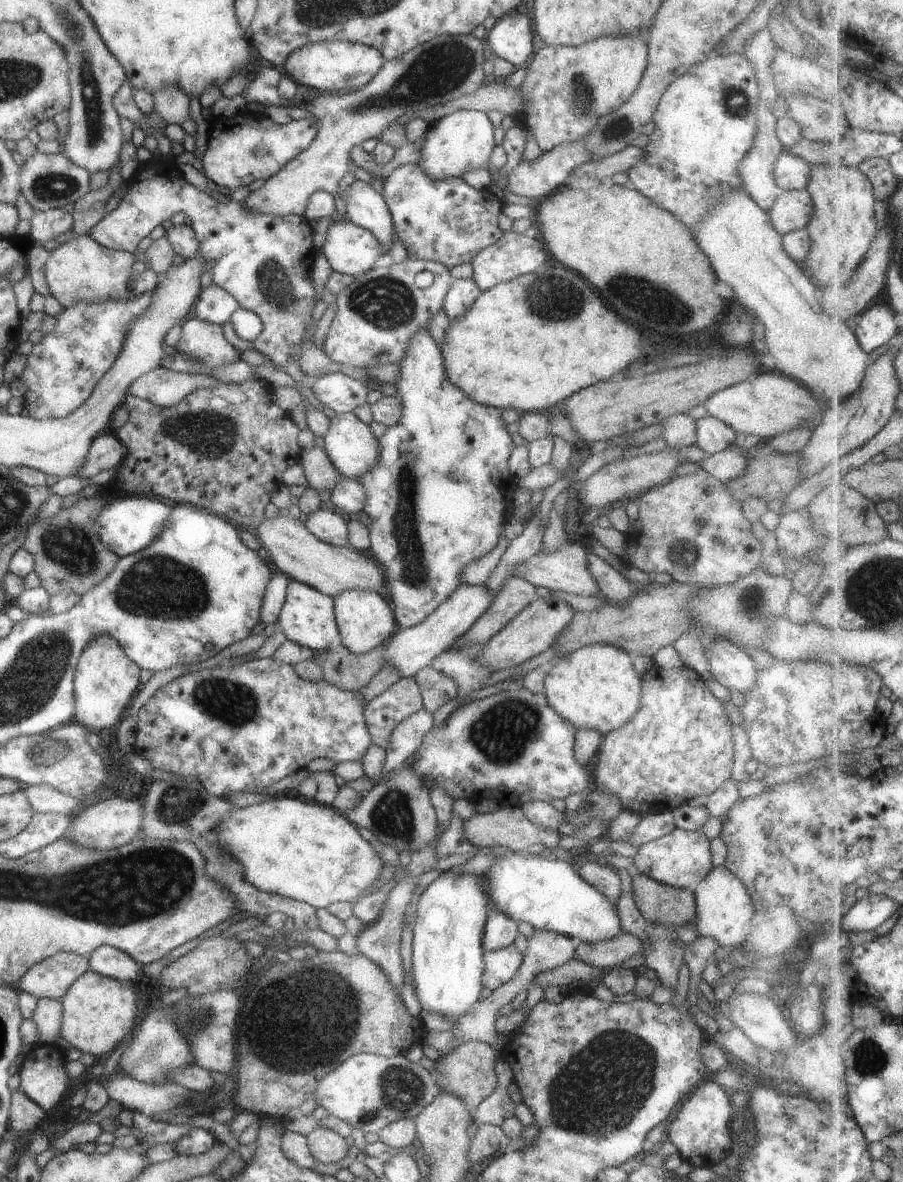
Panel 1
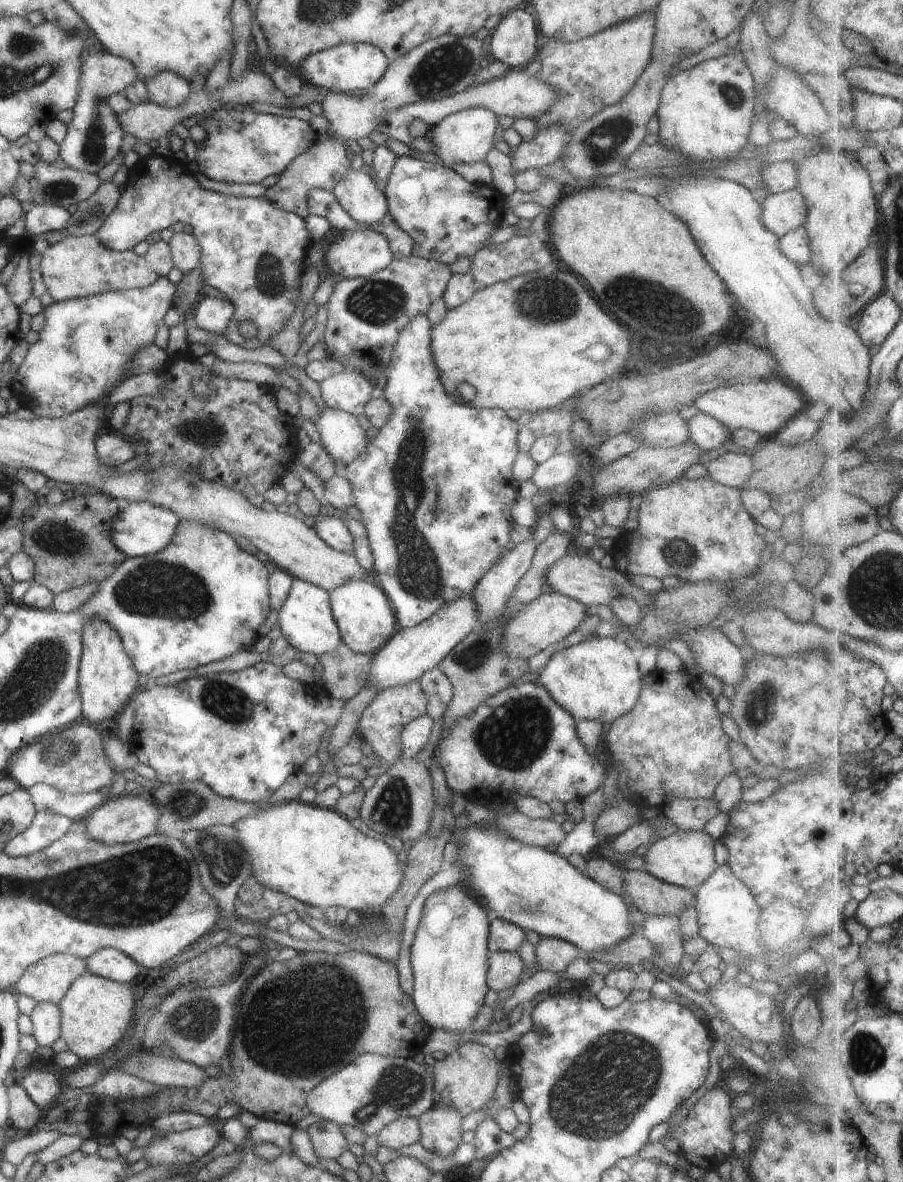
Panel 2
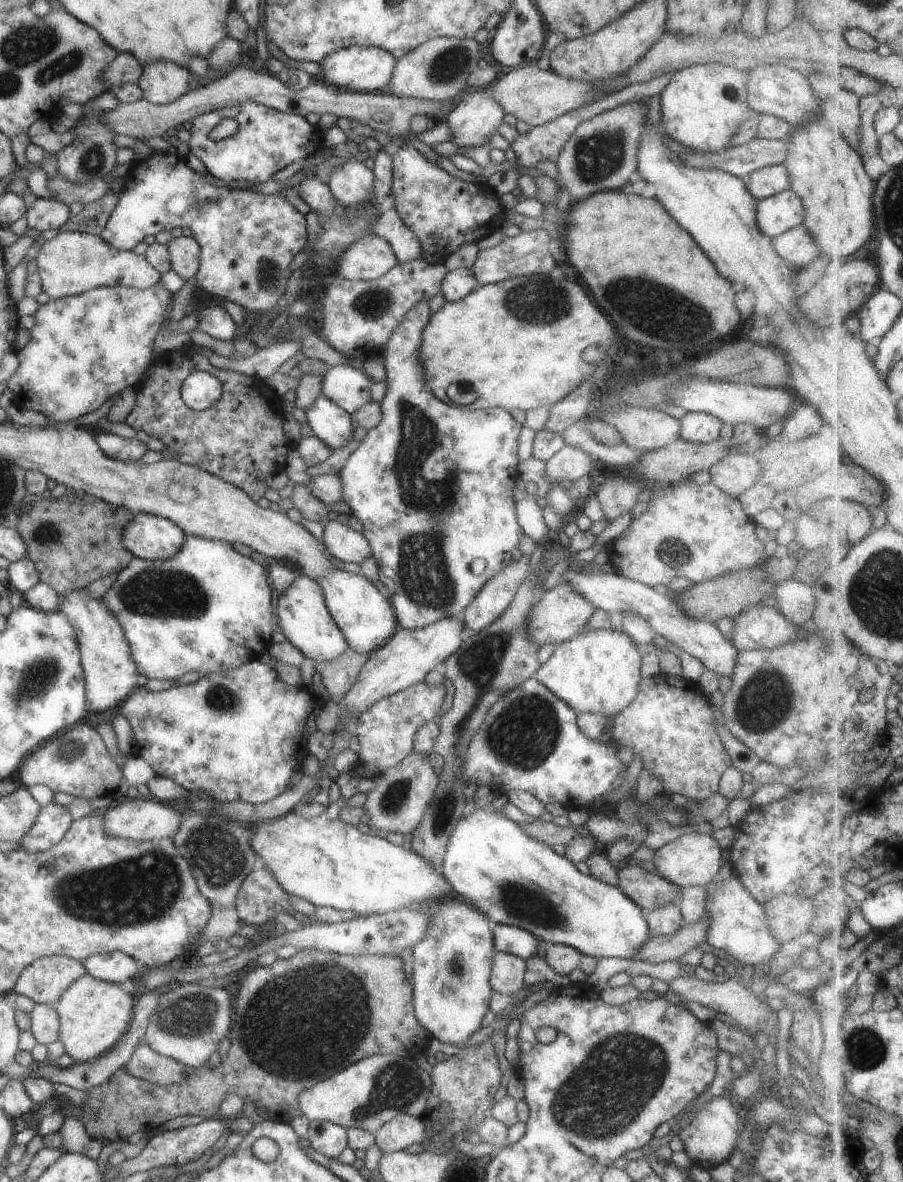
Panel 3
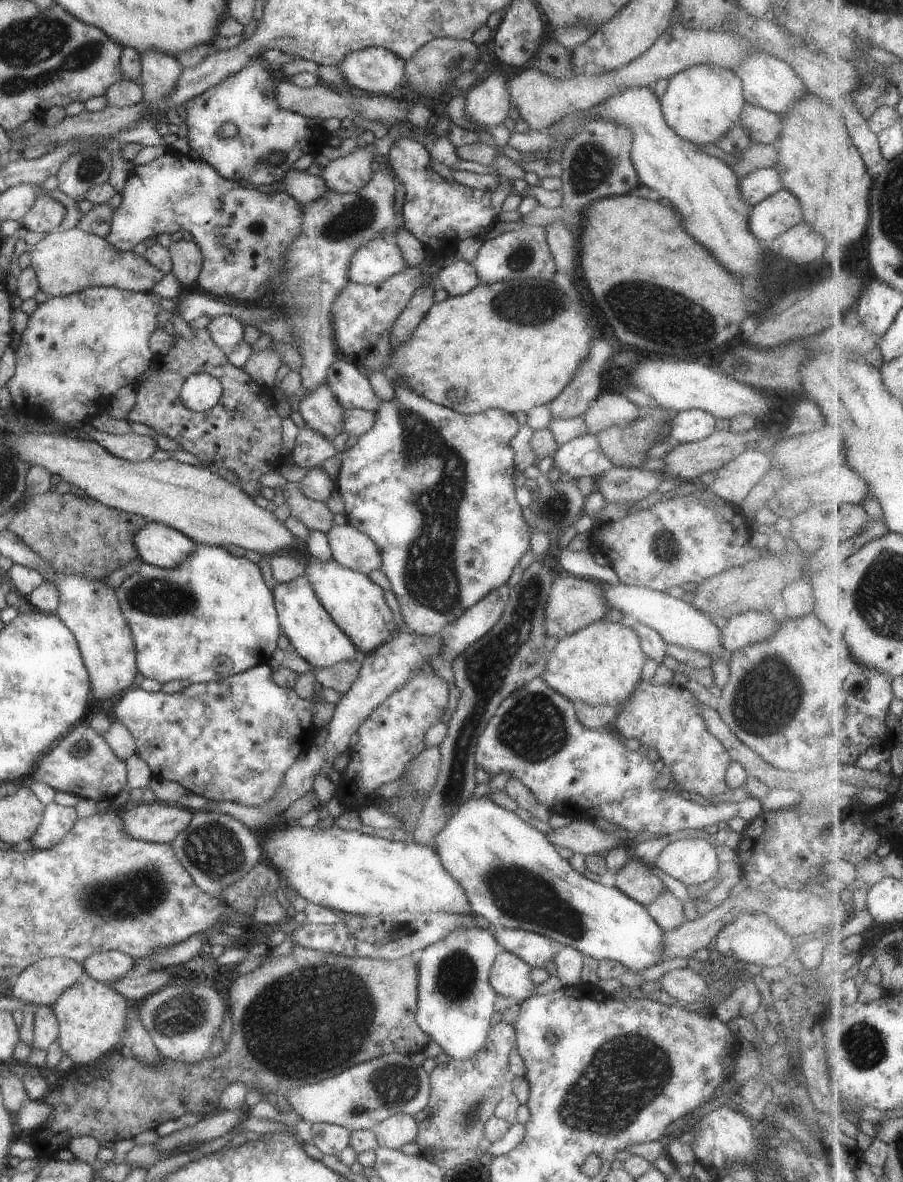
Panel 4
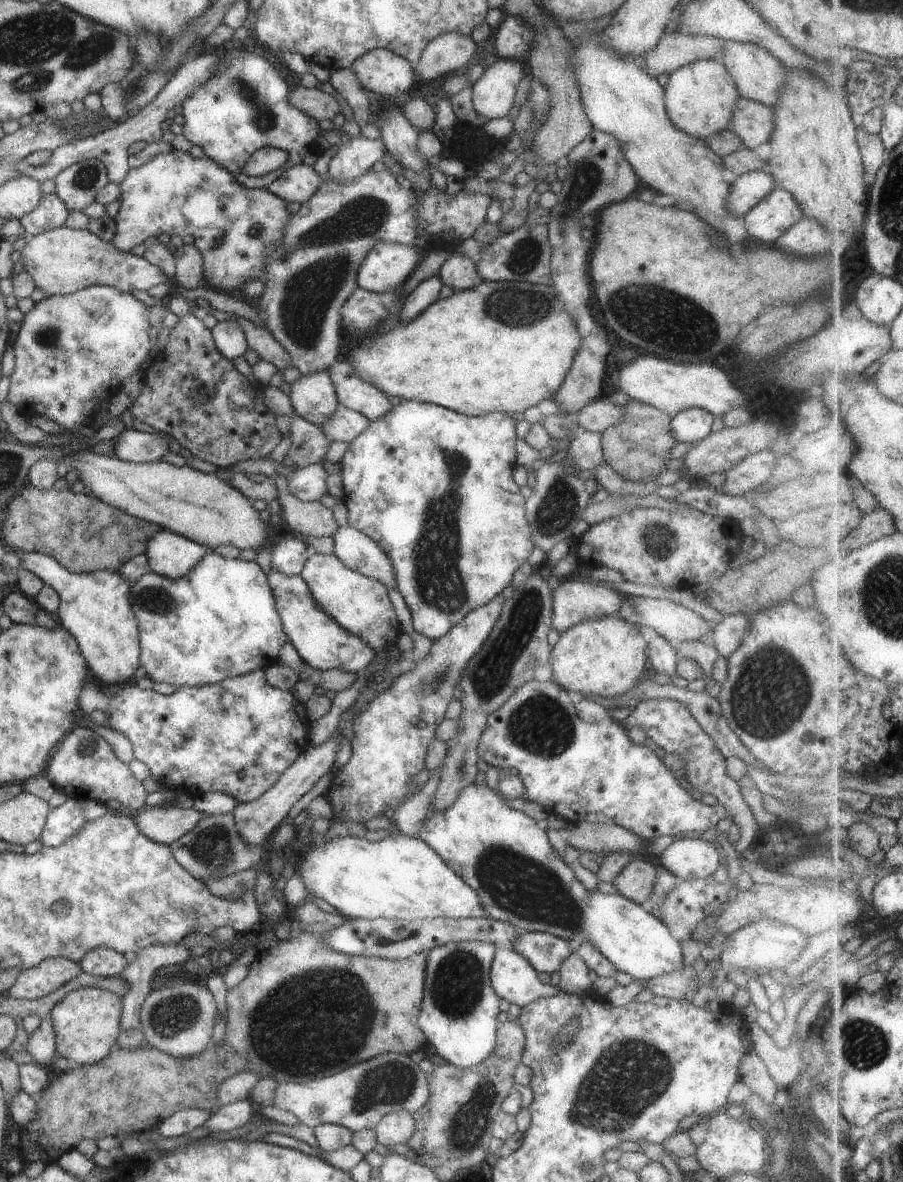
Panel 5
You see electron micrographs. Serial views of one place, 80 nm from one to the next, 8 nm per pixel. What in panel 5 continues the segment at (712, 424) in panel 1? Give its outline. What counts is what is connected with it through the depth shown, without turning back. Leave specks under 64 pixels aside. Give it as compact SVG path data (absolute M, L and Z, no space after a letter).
M691 407L670 417L670 435L677 443L694 443L711 431L714 416L706 410Z

